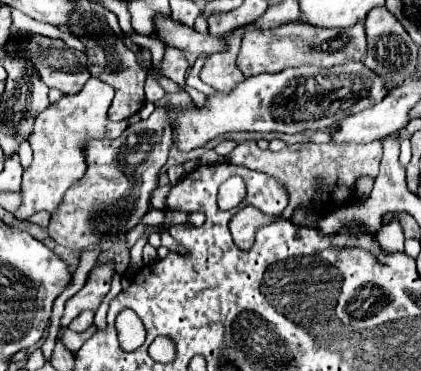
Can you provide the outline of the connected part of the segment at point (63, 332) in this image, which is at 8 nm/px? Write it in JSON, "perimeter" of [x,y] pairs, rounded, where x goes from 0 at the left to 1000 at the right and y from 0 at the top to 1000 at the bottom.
{"perimeter":[[[219,873],[202,895],[178,898],[164,884],[147,887],[138,895],[135,914],[145,914],[171,949],[181,949],[190,935],[223,900],[230,881]]]}

